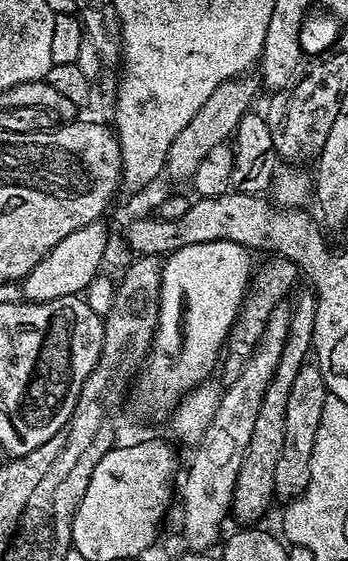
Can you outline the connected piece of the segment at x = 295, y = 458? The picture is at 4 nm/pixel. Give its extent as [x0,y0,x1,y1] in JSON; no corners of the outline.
[275,363,327,503]

